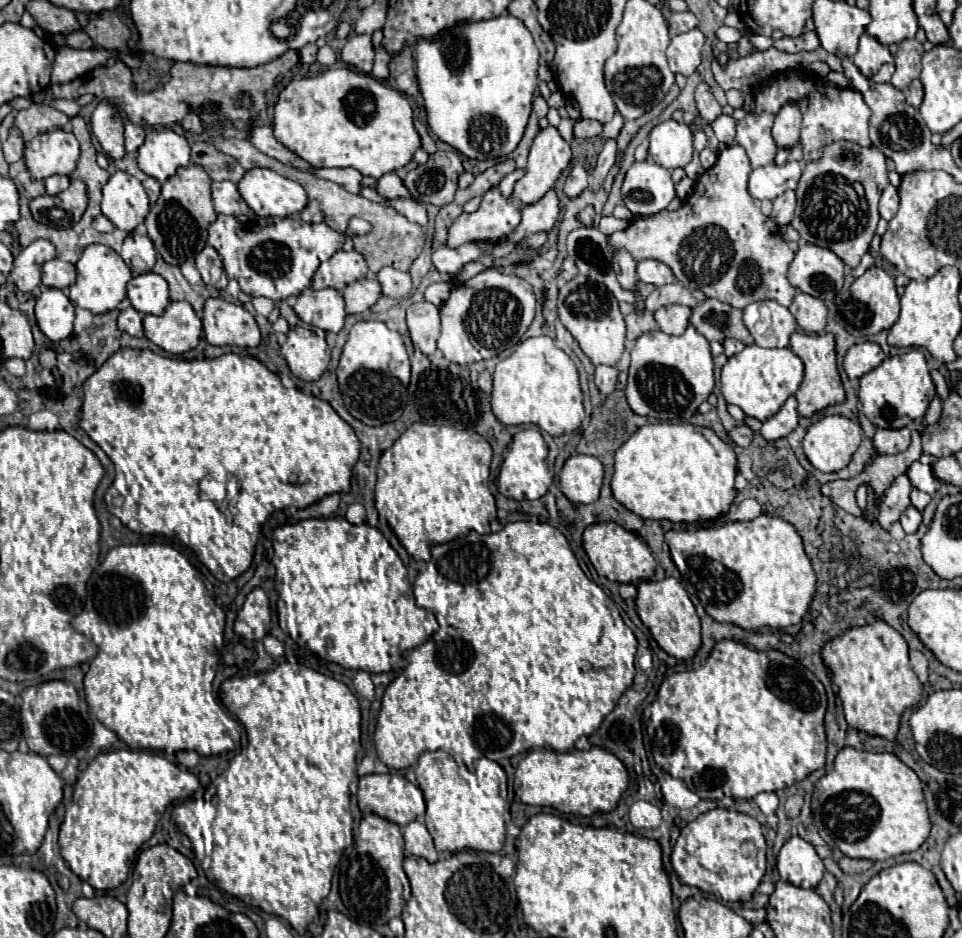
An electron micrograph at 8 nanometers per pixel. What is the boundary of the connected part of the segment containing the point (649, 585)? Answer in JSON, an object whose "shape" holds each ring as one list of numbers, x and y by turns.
{"shape":[[667,577,663,581,641,581,637,589,637,615,641,617,643,625,651,631,657,645,675,659,693,659,701,645,701,627,695,607,681,583,673,577]]}

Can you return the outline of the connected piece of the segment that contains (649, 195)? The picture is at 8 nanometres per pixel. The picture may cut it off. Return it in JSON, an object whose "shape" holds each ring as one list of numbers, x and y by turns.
{"shape":[[651,159,635,161,625,175,623,203,633,215,653,215,675,199,675,187,671,181,671,171,659,167]]}

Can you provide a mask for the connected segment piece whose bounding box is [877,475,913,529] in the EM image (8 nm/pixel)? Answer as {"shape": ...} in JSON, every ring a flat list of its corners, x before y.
{"shape":[[899,475,891,487,885,493,885,499,879,503,879,525,883,529,889,529,893,521,897,521,901,517,901,513,911,505,909,501,909,493,911,493,911,483,905,475]]}

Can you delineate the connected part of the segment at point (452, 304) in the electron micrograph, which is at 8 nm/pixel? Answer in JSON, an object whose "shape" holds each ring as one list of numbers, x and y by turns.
{"shape":[[489,267,483,273,475,275,473,279,457,283,449,299,441,305,441,337,437,341,437,347,445,355,447,361,453,361,459,365,491,359,499,355,501,351,515,347,521,341,523,333,529,329,529,325,535,319,535,307,537,307,535,293,525,279,517,275,505,275,499,269]]}

